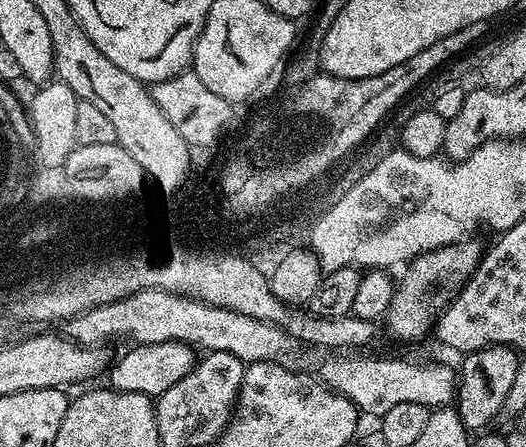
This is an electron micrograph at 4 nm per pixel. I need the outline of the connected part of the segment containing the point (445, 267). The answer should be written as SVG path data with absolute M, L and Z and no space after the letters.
M467 236L461 242L447 246L437 246L435 250L425 250L410 259L402 279L397 279L390 307L386 309L384 325L398 342L414 342L426 333L431 333L439 314L454 299L455 294L466 285L474 275L478 261L483 256L484 246L477 242L477 237Z

